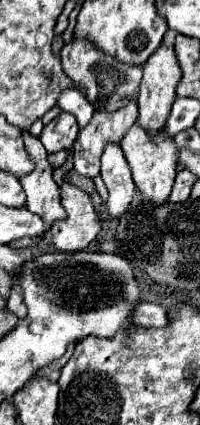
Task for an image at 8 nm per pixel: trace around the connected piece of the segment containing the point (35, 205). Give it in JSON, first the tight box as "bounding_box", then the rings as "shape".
{"bounding_box":[20,131,66,231],"shape":[[[22,131],[22,135],[24,135],[26,151],[30,153],[30,157],[34,159],[34,165],[36,165],[28,177],[20,179],[24,193],[28,195],[26,207],[32,213],[42,217],[46,231],[48,231],[56,219],[62,219],[66,215],[60,205],[60,189],[58,189],[56,181],[52,179],[52,167],[46,159],[48,153],[46,153],[44,145],[40,143],[40,139],[34,137],[30,131]]]}

